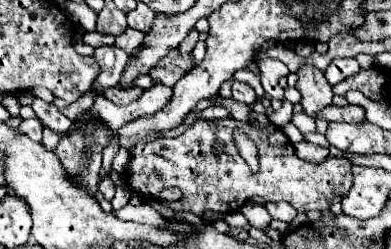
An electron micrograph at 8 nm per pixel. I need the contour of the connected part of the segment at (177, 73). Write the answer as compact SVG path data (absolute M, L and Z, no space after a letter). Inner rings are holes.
M177 48L169 50L163 60L155 68L151 68L149 76L165 86L175 86L175 82L187 74L193 68L193 56L191 54L181 54Z

